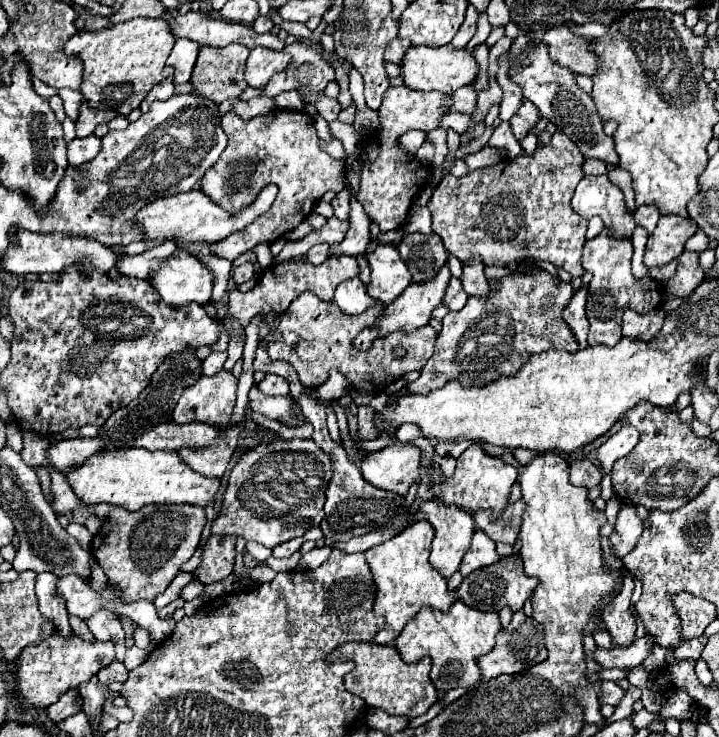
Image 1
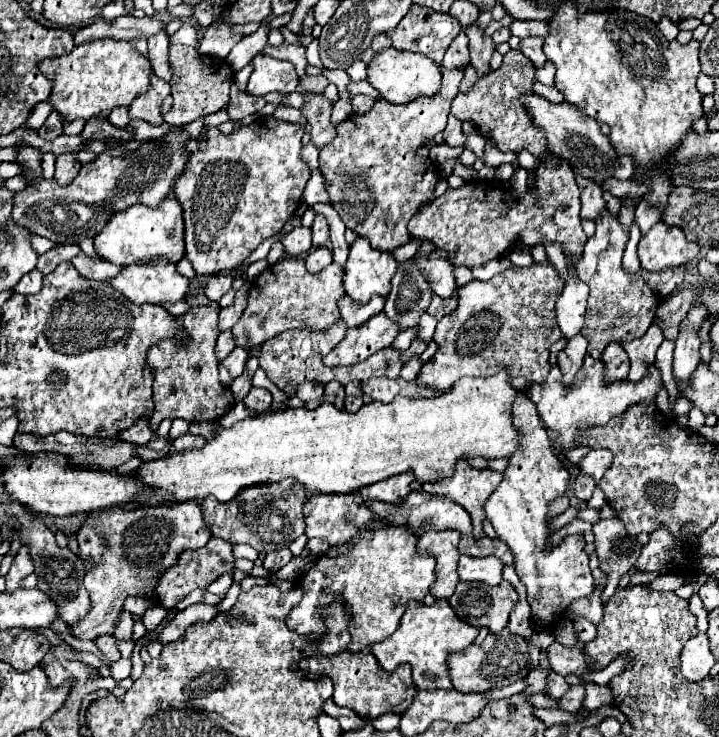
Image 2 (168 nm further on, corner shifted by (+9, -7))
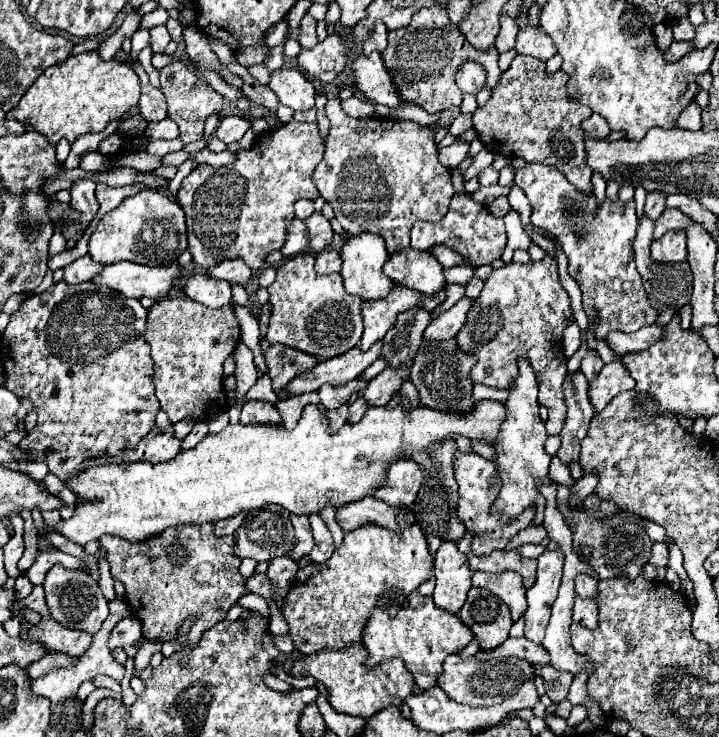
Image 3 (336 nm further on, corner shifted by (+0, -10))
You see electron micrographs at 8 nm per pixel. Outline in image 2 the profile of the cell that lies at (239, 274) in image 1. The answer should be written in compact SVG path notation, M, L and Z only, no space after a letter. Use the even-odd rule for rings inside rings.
M214 275L214 277L210 277L210 281L206 283L204 293L206 293L208 299L220 301L220 297L232 289L232 283L234 283L234 277L232 277L232 275Z

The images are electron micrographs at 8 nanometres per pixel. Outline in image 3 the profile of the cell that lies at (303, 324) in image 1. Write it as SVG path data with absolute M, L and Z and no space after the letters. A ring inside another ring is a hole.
M273 344L265 350L265 364L267 364L267 376L273 382L273 390L285 388L295 376L311 370L317 364L317 358L307 356L303 352L297 352L293 348Z

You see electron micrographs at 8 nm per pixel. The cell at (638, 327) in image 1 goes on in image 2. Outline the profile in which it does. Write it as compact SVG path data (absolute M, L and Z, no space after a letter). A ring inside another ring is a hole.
M612 341L602 353L602 361L606 363L606 381L622 381L628 377L630 359L628 359L622 343Z

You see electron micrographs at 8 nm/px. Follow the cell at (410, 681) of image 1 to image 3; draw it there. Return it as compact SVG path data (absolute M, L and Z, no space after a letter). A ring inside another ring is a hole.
M349 644L345 650L321 650L317 654L303 656L293 662L290 675L296 678L313 676L315 680L323 682L329 692L329 704L343 714L349 716L361 716L361 718L371 718L383 708L391 704L393 698L405 700L411 696L411 690L415 686L413 676L407 672L403 660L393 658L393 660L383 660L381 664L369 666L365 664L367 660L367 650L361 644Z

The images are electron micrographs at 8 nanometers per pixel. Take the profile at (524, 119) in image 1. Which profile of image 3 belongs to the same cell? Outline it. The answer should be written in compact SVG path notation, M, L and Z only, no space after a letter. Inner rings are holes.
M517 56L507 72L503 72L499 84L495 86L491 100L483 106L477 108L473 114L473 128L477 132L477 138L487 144L485 148L491 150L493 154L501 156L519 156L527 164L529 162L541 162L541 164L553 164L557 166L567 180L577 188L577 190L591 190L591 174L593 170L589 164L585 164L585 142L581 140L581 122L589 118L593 112L585 108L583 104L577 104L577 100L567 96L567 76L565 72L555 72L547 74L545 62L531 58L531 56Z

